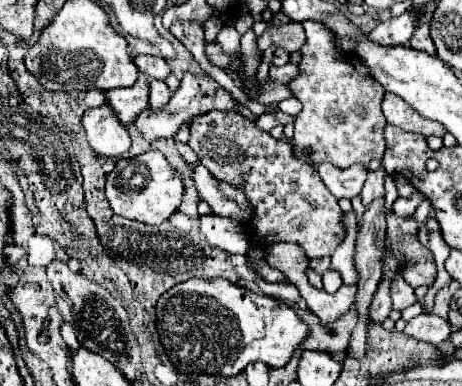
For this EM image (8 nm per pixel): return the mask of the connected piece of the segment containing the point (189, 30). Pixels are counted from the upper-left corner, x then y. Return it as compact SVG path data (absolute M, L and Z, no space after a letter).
M178 21L178 23L174 23L174 25L170 27L170 31L172 31L172 35L196 57L196 61L200 63L200 67L202 67L208 75L212 75L216 81L220 81L220 83L224 85L224 88L230 91L232 96L237 99L239 103L246 106L257 116L265 113L265 105L248 99L243 90L235 86L234 81L226 75L224 71L220 71L218 67L214 67L214 65L208 61L208 57L206 57L206 53L204 53L204 47L206 47L206 43L204 43L204 27L202 27L198 21Z

